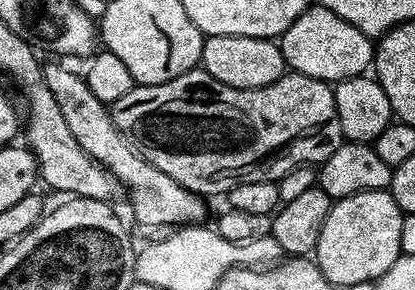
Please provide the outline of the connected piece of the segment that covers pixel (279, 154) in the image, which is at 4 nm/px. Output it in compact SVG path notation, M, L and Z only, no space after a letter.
M197 67L186 71L182 75L178 75L178 79L170 79L166 83L136 85L130 91L126 91L126 95L122 95L122 99L118 99L110 106L110 112L116 124L117 131L124 134L126 140L135 147L137 153L141 153L151 165L158 167L158 171L170 175L170 179L174 179L179 185L195 193L201 195L209 195L208 193L227 195L234 187L238 187L242 183L254 183L261 180L261 178L266 181L279 182L281 177L285 177L294 168L293 162L300 159L295 159L295 157L300 157L307 149L315 147L316 133L321 133L324 137L330 136L332 132L335 134L340 128L340 124L336 118L335 94L335 88L329 82L291 71L285 71L278 79L274 79L274 83L270 83L266 87L239 89L238 87L230 87L226 83L218 83L218 79L211 77L204 68Z

